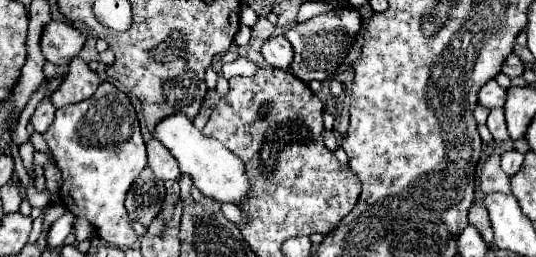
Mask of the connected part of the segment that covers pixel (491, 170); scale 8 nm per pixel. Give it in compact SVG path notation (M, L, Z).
M492 154L486 158L482 172L480 172L480 188L482 192L510 194L510 178L502 172L498 154Z

